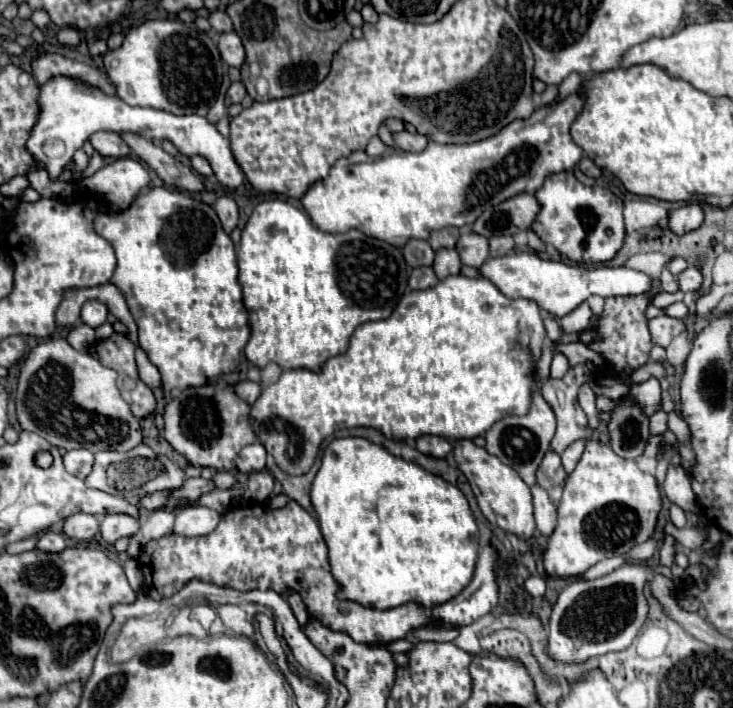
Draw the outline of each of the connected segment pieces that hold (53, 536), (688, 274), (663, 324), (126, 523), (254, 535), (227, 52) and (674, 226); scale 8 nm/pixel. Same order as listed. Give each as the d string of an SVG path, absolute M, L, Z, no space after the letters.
M48 532L40 538L36 548L42 550L42 552L62 552L66 548L66 540L56 532Z
M688 266L678 276L678 284L680 284L682 292L696 292L698 294L700 288L702 288L702 280L704 280L704 276L696 266Z
M658 316L648 322L648 330L652 336L652 342L666 348L678 334L686 330L686 322L680 318L670 318L670 316Z
M108 514L100 524L100 534L108 544L114 544L118 538L132 536L140 528L138 518L128 514Z
M290 500L284 508L270 508L266 504L230 506L222 514L214 532L196 538L168 534L158 540L150 540L138 562L144 574L142 588L154 600L158 600L158 596L174 596L192 578L234 590L274 590L284 598L290 592L298 592L310 618L320 620L326 628L344 632L352 636L352 640L364 644L388 644L406 638L412 628L430 624L430 612L414 602L390 610L376 610L338 598L338 586L330 574L328 548L320 534L320 526L316 518L312 518L294 500Z
M236 32L220 34L220 38L218 38L218 48L220 48L222 60L224 60L228 66L236 66L236 68L242 66L242 62L244 62L244 46L242 46L240 38L236 36Z
M686 204L682 208L668 212L668 228L678 236L696 230L702 224L702 220L704 220L704 214L700 204Z

